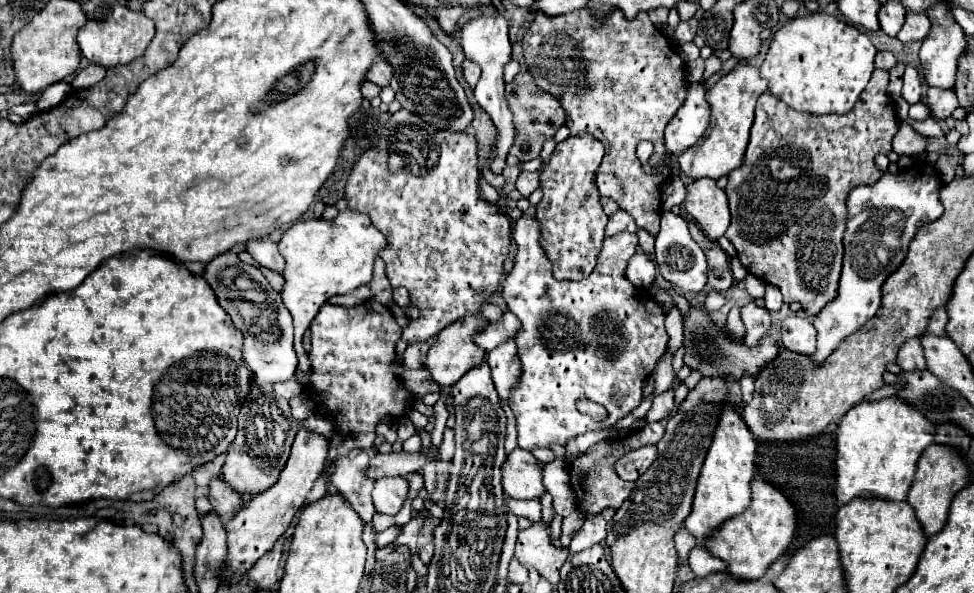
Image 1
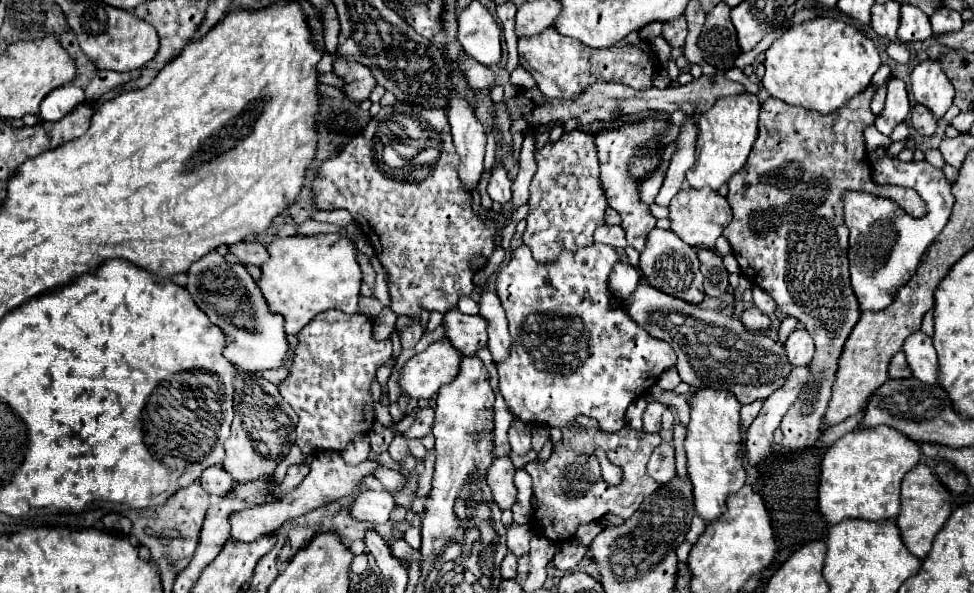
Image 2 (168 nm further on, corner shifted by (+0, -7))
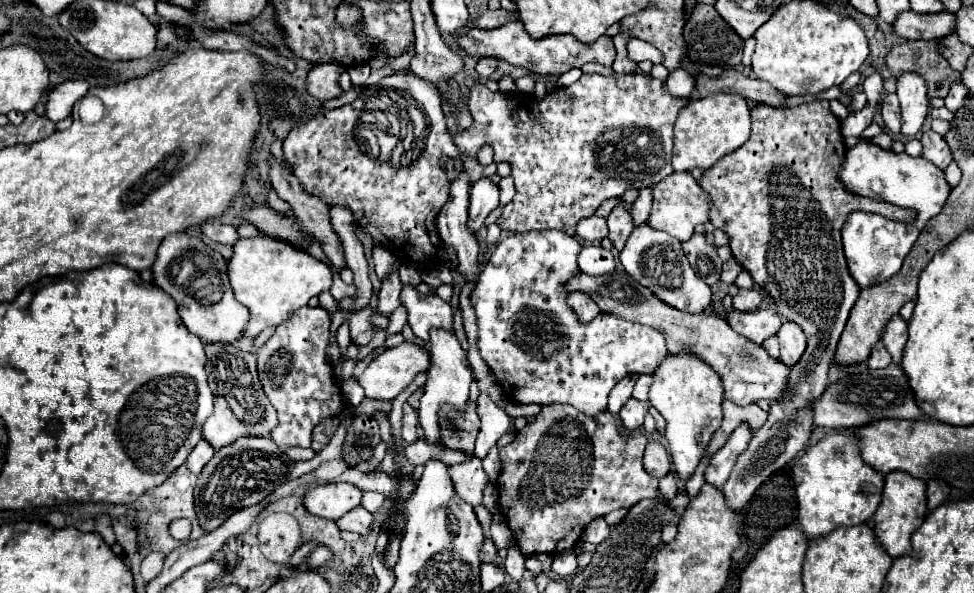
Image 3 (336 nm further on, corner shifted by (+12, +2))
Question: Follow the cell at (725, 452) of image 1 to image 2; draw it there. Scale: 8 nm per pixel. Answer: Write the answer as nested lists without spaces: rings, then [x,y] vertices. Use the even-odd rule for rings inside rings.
[[[699,389],[691,397],[691,421],[687,425],[687,439],[685,439],[687,473],[689,473],[691,483],[693,483],[693,497],[695,497],[697,515],[705,523],[717,521],[727,511],[727,497],[735,495],[747,483],[747,473],[745,473],[745,467],[743,467],[743,459],[739,457],[739,451],[741,451],[739,409],[741,409],[739,401],[727,389]]]

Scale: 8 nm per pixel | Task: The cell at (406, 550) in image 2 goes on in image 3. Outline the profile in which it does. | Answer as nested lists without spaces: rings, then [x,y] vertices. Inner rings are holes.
[[[353,508],[351,512],[347,512],[347,516],[335,520],[339,530],[349,530],[349,532],[357,532],[357,534],[367,534],[371,532],[371,512],[367,512],[365,508]]]

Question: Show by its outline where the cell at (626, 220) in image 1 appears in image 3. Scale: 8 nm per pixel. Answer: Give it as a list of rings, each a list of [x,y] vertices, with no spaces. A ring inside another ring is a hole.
[[[591,216],[585,218],[577,224],[577,236],[585,242],[593,242],[593,240],[601,240],[607,236],[607,224],[603,218],[599,216]]]

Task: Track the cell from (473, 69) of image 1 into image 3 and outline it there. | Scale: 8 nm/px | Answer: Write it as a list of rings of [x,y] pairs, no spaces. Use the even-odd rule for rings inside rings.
[[[483,58],[483,60],[479,60],[479,62],[477,62],[475,70],[477,70],[477,74],[479,74],[479,76],[489,78],[489,76],[497,70],[497,64],[499,64],[499,60],[495,60],[495,58]]]

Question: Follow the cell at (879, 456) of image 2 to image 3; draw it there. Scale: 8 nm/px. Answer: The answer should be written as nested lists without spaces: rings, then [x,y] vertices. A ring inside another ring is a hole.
[[[829,432],[821,442],[809,446],[791,468],[797,496],[797,520],[807,540],[825,536],[839,526],[857,526],[867,522],[879,502],[885,478],[873,470],[859,454],[857,438],[847,432]]]

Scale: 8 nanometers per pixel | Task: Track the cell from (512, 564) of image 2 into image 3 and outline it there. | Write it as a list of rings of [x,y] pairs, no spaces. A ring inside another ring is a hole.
[[[491,538],[483,540],[483,548],[479,550],[479,558],[481,558],[481,562],[495,562],[497,548],[495,548],[495,544],[493,544]]]

